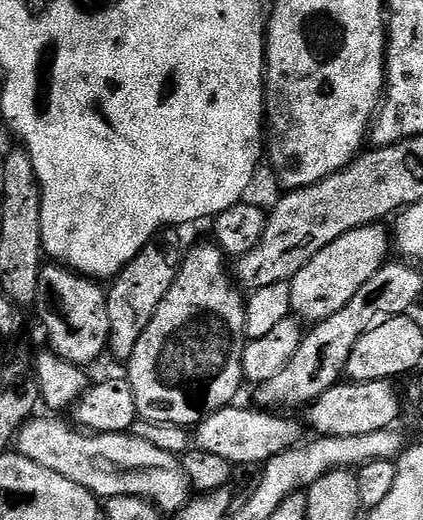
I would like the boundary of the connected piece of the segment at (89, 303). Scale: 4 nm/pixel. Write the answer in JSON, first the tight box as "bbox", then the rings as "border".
{"bbox":[35,263,111,367],"border":[[[56,263],[46,264],[42,268],[35,312],[49,336],[48,348],[67,363],[89,367],[92,361],[106,356],[111,319],[107,319],[105,295],[106,290],[94,278],[84,277],[82,273],[74,273]]]}

